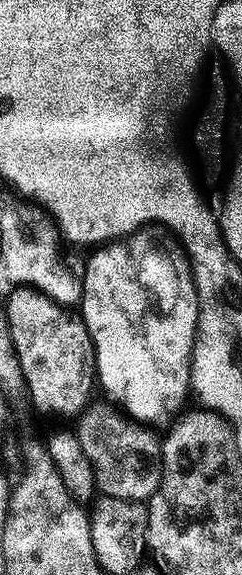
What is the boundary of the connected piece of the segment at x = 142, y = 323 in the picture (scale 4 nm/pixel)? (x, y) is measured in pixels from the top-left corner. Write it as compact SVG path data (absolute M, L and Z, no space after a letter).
M151 224L143 229L135 230L129 237L119 238L101 248L95 249L86 262L86 271L80 275L82 283L82 301L80 313L88 332L92 336L94 355L96 356L96 382L111 394L109 397L130 417L143 424L155 424L165 414L174 416L183 409L182 401L186 394L191 393L190 388L190 360L194 353L194 340L198 337L198 289L194 287L194 272L190 268L190 260L182 249L181 241L169 229L158 224Z

